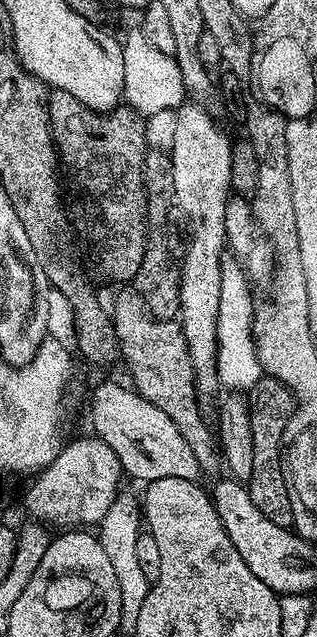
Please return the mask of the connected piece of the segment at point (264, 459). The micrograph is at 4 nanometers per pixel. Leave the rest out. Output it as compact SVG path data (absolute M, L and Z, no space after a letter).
M261 376L257 380L257 384L251 387L249 394L257 394L257 398L249 398L249 413L251 415L251 443L253 444L253 464L251 465L251 469L254 476L248 477L245 485L248 493L251 494L253 504L255 504L257 508L259 508L261 512L263 512L265 516L273 522L273 524L280 526L283 522L287 521L287 502L284 502L282 487L276 485L273 481L273 479L276 478L275 445L280 427L283 427L284 418L287 418L287 410L289 410L289 406L295 406L295 404L289 404L291 389L289 389L285 384L281 384L281 380L277 380L276 378Z

